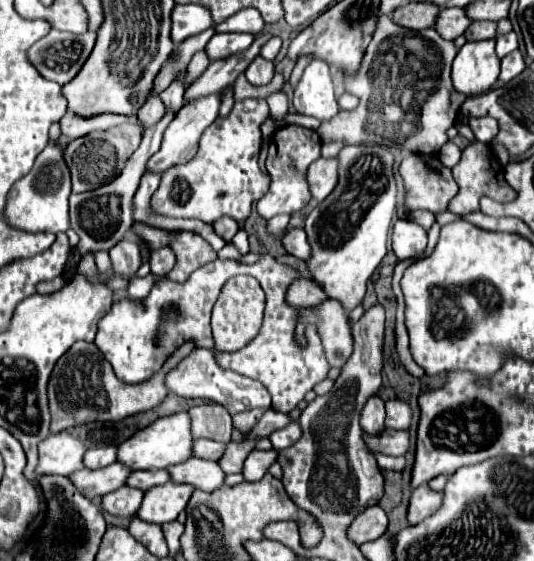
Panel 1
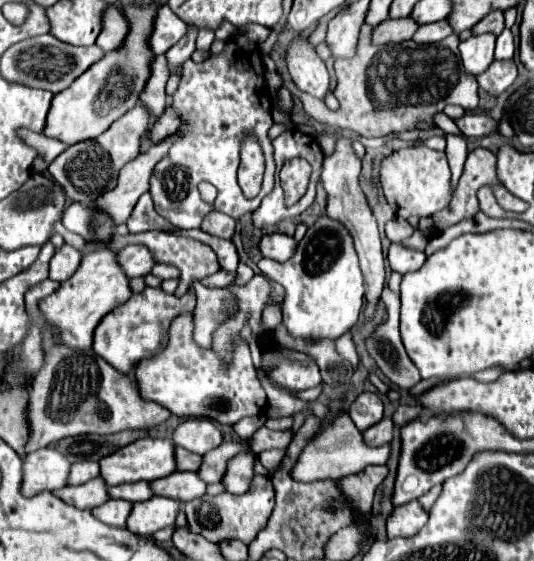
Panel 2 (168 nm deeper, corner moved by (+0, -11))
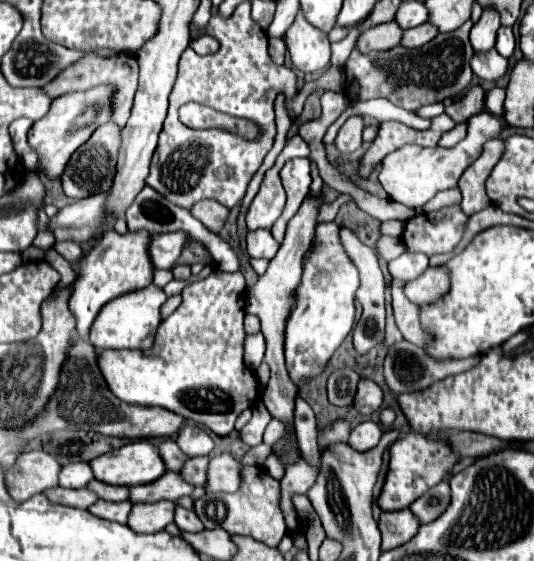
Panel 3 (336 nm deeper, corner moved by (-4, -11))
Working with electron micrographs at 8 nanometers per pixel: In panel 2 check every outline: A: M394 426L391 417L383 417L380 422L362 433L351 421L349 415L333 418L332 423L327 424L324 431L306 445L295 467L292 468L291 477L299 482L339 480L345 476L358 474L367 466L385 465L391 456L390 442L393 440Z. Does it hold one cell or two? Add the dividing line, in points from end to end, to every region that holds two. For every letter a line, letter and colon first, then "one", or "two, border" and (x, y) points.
A: two, border (362, 433), (362, 439), (371, 446), (384, 443), (389, 444)

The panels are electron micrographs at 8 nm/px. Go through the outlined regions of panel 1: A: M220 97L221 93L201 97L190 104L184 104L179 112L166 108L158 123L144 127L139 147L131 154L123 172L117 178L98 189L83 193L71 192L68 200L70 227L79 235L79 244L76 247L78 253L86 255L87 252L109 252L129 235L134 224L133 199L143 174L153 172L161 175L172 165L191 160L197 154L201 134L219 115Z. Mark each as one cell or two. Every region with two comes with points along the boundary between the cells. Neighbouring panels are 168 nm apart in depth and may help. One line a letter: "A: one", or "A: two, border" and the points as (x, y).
A: two, border (176, 112), (173, 119), (164, 129), (158, 149), (146, 161), (146, 171)

